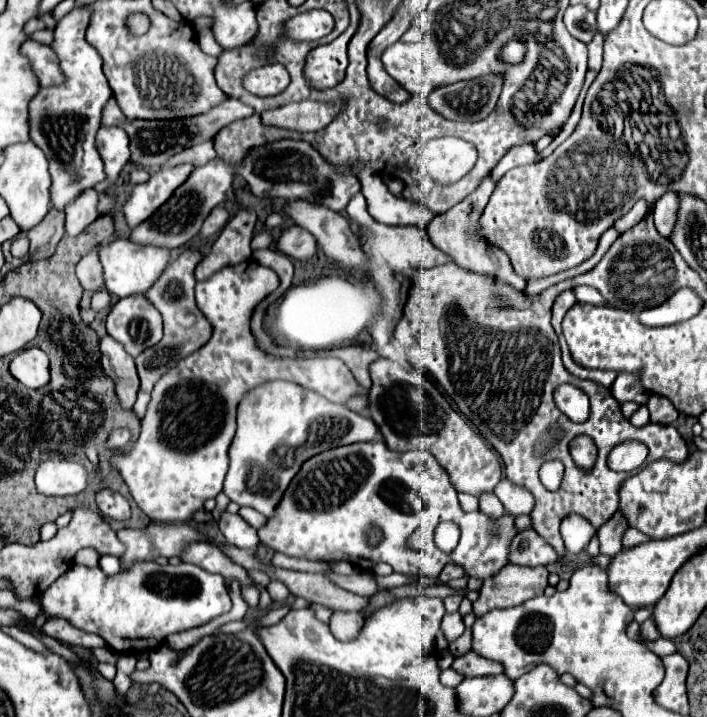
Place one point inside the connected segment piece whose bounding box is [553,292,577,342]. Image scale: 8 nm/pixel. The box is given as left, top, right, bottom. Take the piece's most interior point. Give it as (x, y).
(564, 302)

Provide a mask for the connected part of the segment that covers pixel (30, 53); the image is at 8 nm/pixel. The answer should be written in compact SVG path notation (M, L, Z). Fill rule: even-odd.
M27 40L21 46L21 52L31 60L41 86L63 84L63 72L59 72L59 60L51 48L35 40Z

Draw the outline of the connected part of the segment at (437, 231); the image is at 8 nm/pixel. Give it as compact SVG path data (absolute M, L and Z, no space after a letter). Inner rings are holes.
M485 178L481 182L481 186L469 194L465 200L461 200L457 206L453 206L451 210L447 210L447 214L439 214L431 220L429 228L427 228L427 234L429 238L433 240L433 244L447 256L451 256L451 260L455 264L459 264L461 268L467 268L469 272L481 272L481 276L489 276L493 280L499 280L501 284L507 284L511 288L515 288L517 292L525 292L527 296L539 296L539 292L545 292L547 288L555 286L557 282L563 282L563 280L569 280L571 274L569 270L567 272L559 272L555 276L549 276L549 278L541 278L541 280L535 280L535 282L525 282L523 278L519 278L513 268L511 268L511 262L507 260L507 254L495 246L487 246L479 240L475 240L475 230L477 230L477 224L479 224L479 216L483 214L485 206L487 206L487 200L493 192L495 184L491 182L491 178Z

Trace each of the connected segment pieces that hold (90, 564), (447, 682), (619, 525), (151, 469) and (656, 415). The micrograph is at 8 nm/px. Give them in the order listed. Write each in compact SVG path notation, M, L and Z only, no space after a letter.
M83 548L75 556L75 564L83 564L87 568L95 568L97 562L99 562L99 552L95 552L93 548Z
M447 668L447 670L443 670L443 672L441 672L441 684L443 684L443 686L455 688L461 680L463 680L463 676L459 676L453 668Z
M615 512L611 520L607 520L599 530L597 530L597 536L599 536L599 542L601 542L601 554L605 556L615 556L621 548L621 536L627 528L627 520L621 516L621 512Z
M247 260L243 264L225 266L215 272L205 282L197 284L197 306L213 324L211 340L193 352L191 356L179 360L175 368L159 378L153 388L151 404L141 420L141 436L135 442L133 450L127 456L115 454L113 464L119 468L125 484L129 486L131 496L139 504L139 508L157 522L185 522L193 516L193 512L203 508L207 498L215 498L223 490L223 480L229 466L227 450L235 436L235 414L237 406L245 392L251 388L269 382L269 380L287 380L295 382L307 390L313 390L335 404L347 404L353 396L367 396L361 384L353 378L351 370L339 358L279 358L263 352L251 334L251 312L255 306L271 294L279 286L279 278L271 268L257 264L255 260Z
M659 394L649 396L647 408L653 424L673 424L679 418L679 412L671 404L671 400L665 396L659 396Z

